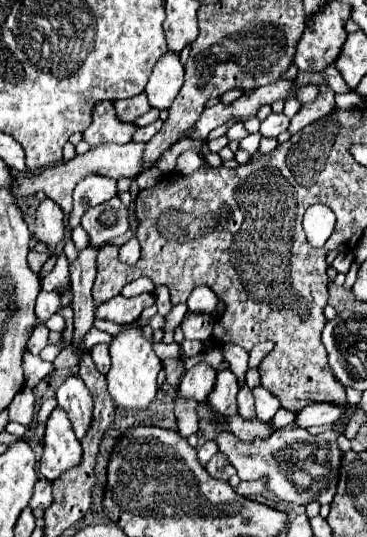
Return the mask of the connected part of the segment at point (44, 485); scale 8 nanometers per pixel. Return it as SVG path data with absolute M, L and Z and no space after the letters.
M39 479L39 481L37 481L37 485L35 485L35 493L33 493L33 497L31 497L29 507L31 507L31 509L39 507L39 509L43 509L43 511L45 511L51 503L53 503L51 483L49 483L49 481L45 481L45 479Z

